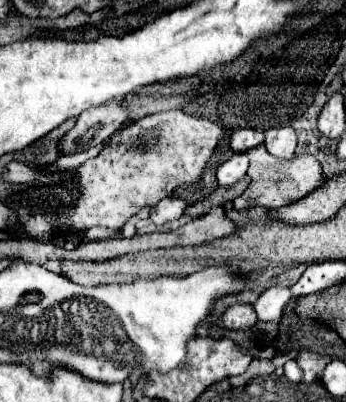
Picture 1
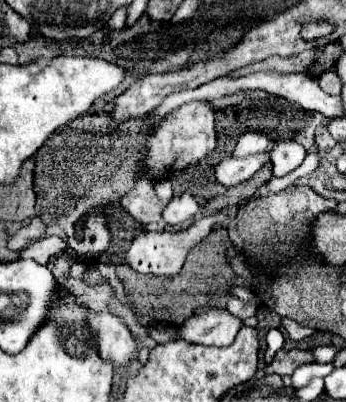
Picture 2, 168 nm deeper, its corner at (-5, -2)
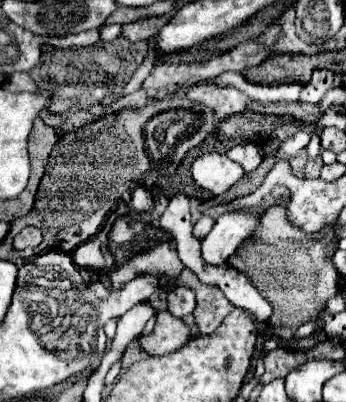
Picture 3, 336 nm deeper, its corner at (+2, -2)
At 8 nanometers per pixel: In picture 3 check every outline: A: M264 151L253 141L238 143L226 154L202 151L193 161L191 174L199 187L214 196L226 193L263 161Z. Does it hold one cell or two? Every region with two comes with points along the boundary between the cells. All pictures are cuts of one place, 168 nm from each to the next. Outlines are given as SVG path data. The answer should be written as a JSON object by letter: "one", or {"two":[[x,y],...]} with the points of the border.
{"A":{"two":[[224,154],[237,162],[246,172]]}}

